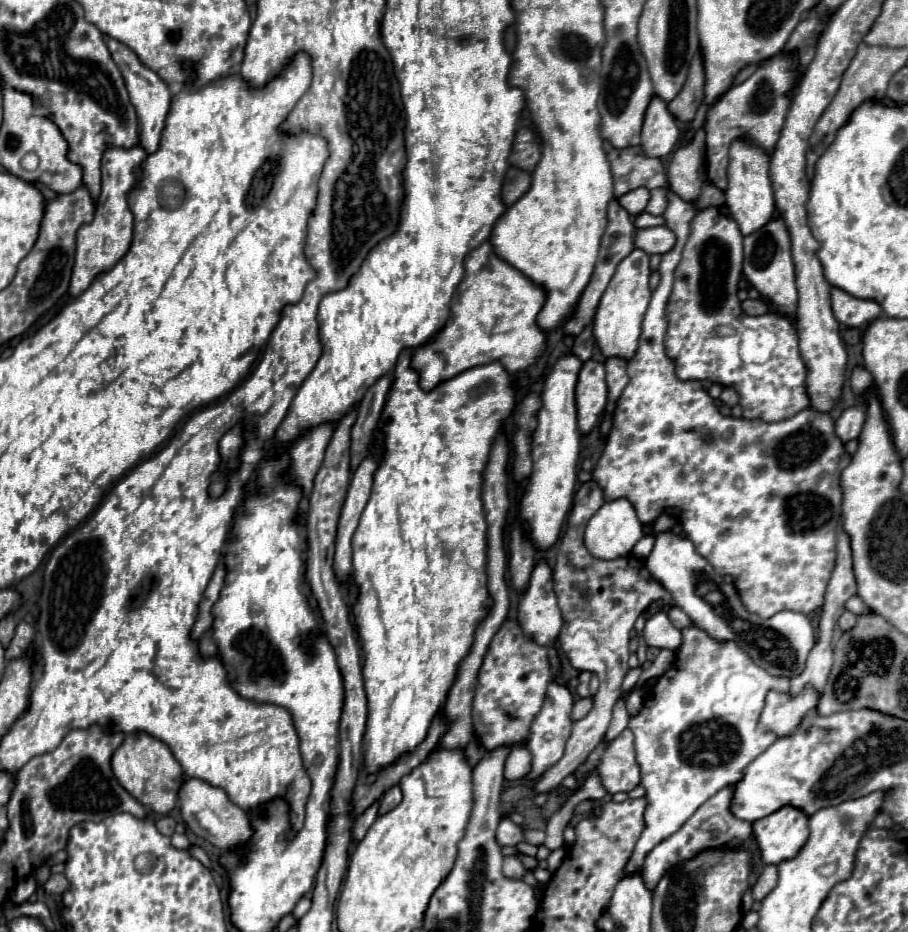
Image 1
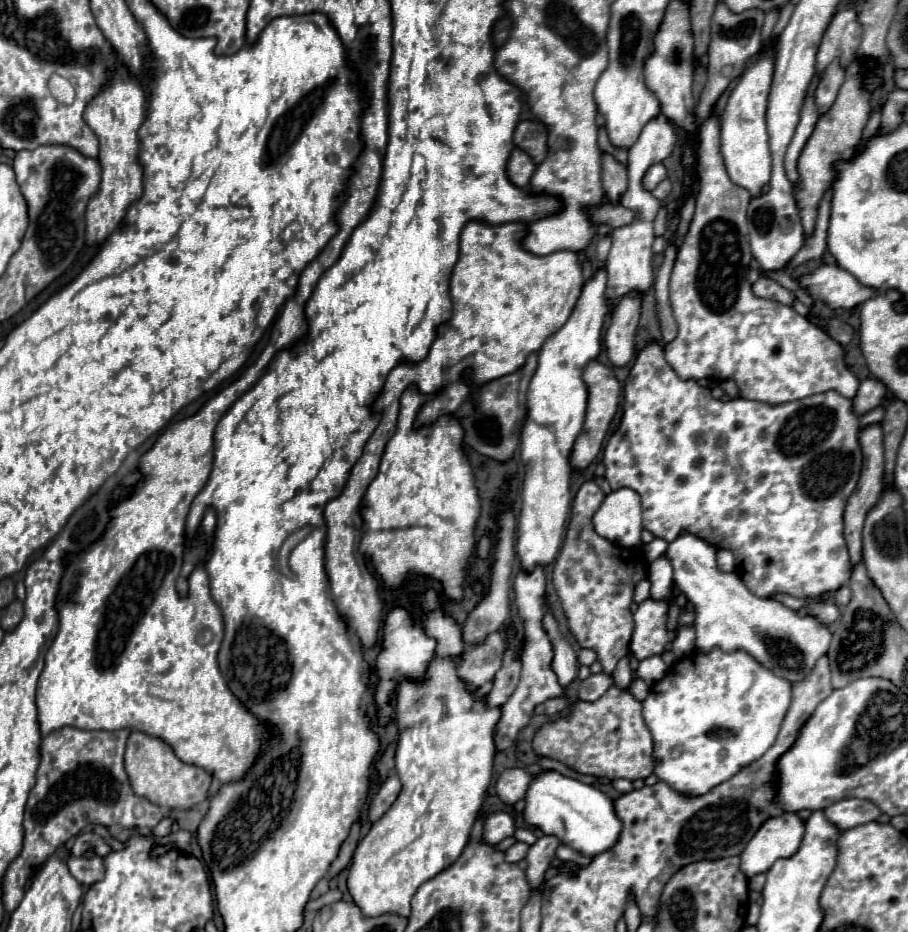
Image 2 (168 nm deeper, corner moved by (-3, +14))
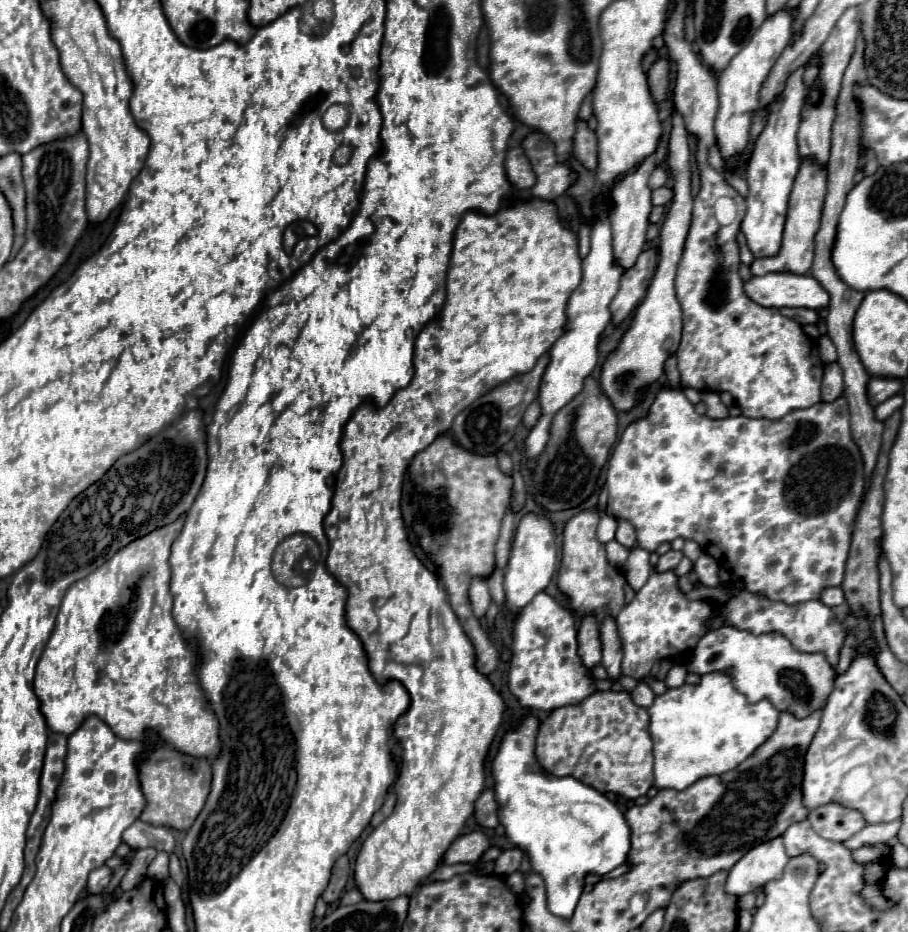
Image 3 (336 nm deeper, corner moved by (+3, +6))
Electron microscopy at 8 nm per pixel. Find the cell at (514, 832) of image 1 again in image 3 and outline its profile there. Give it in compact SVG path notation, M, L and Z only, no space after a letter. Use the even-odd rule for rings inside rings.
M473 831L463 837L457 837L447 853L443 855L443 863L455 865L455 863L477 863L483 855L483 851L489 847L487 835L483 831Z

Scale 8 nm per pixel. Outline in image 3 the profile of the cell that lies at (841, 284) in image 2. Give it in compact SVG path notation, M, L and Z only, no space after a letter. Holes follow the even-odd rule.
M767 273L743 281L745 295L761 307L807 307L823 309L829 305L827 291L811 275Z

